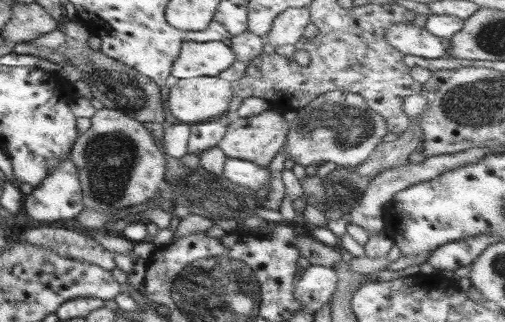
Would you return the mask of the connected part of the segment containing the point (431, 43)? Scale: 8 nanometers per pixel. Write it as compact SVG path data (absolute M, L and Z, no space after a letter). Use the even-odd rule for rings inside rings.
M412 23L390 24L384 28L384 41L400 51L402 56L410 54L420 58L446 57L450 44L448 39L432 36L424 27Z

